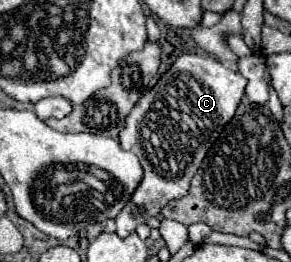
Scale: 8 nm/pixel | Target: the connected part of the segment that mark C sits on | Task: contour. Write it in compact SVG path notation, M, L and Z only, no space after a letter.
M185 53L175 59L171 69L149 93L141 95L119 133L121 147L135 153L143 167L141 183L115 217L115 233L119 237L127 237L137 225L147 223L151 217L161 213L167 201L181 199L189 191L189 183L201 167L207 151L235 115L245 95L245 85L247 79L237 71L227 69L215 57Z

